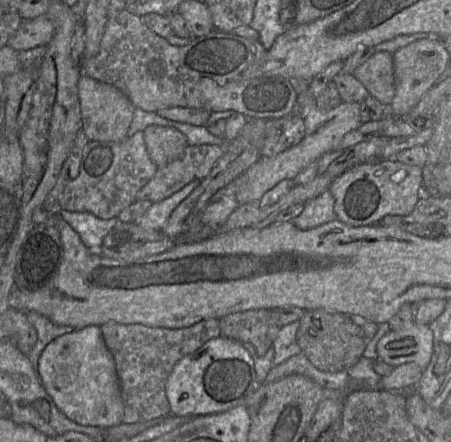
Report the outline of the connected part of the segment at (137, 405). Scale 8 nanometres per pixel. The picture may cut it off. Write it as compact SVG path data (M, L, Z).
M205 319L180 329L113 321L100 326L105 344L115 361L124 401L122 424L145 422L170 414L166 383L173 367L180 359L197 351L210 339L221 336L218 320Z

